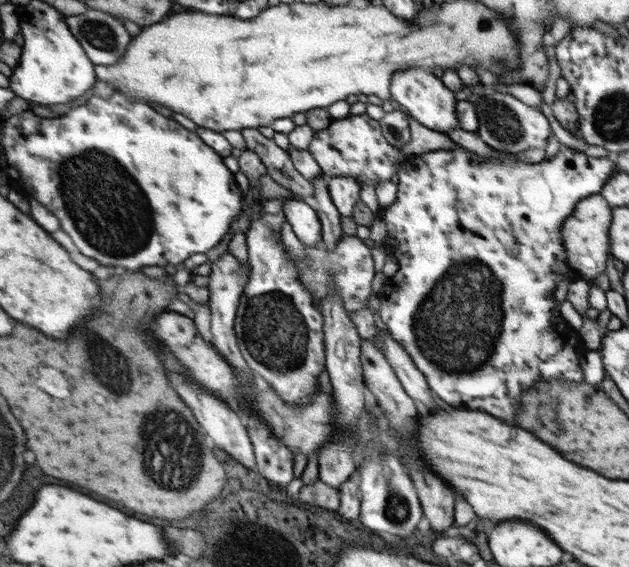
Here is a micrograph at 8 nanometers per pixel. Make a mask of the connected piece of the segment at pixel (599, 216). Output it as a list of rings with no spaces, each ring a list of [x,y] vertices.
[[[599,193],[587,195],[575,203],[573,211],[563,220],[562,238],[567,250],[567,266],[577,278],[589,281],[605,270],[607,262],[607,226],[613,218],[611,205]]]

